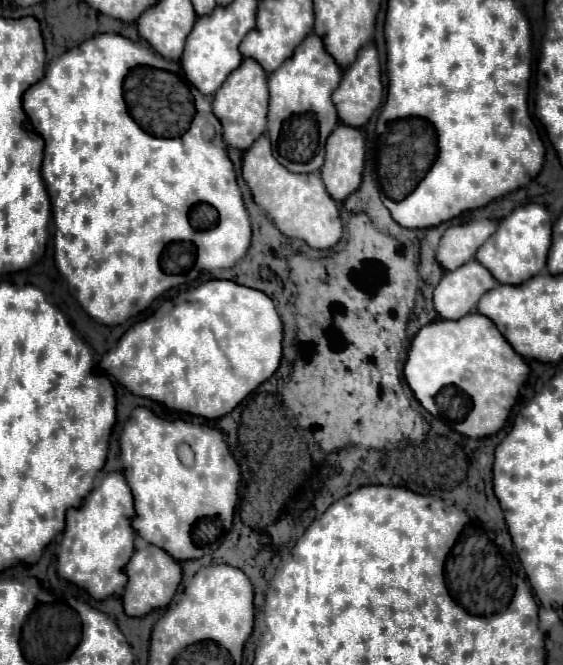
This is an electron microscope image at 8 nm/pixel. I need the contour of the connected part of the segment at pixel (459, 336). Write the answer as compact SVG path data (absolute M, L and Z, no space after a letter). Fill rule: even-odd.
M479 312L467 314L459 320L435 320L423 326L413 338L405 362L405 380L421 406L469 438L491 436L503 428L527 374L529 364L525 358L519 356L505 340L505 336L497 330L497 326Z

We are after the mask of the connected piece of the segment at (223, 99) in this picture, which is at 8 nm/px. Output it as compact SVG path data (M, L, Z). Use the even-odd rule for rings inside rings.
M245 58L241 66L227 76L223 86L215 92L213 100L213 114L219 118L223 126L225 142L239 150L247 150L267 130L267 104L269 104L267 72L257 60Z

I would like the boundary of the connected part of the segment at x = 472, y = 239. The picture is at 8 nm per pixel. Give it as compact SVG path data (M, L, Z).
M475 220L471 224L449 226L437 248L437 262L445 270L455 270L475 258L477 248L497 230L495 220Z

